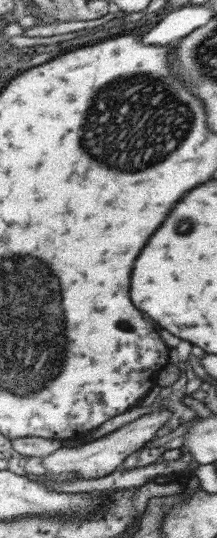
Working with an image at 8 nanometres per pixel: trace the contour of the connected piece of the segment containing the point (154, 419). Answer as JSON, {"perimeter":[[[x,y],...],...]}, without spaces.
{"perimeter":[[[162,409],[140,417],[137,421],[124,425],[118,431],[110,433],[105,437],[98,437],[93,442],[86,442],[84,445],[71,448],[60,448],[43,459],[43,467],[46,473],[70,473],[77,472],[84,479],[98,479],[98,477],[106,477],[110,473],[118,470],[124,463],[126,457],[130,457],[132,453],[136,453],[138,449],[145,447],[144,443],[148,443],[158,435],[158,431],[172,419],[172,410]]]}

